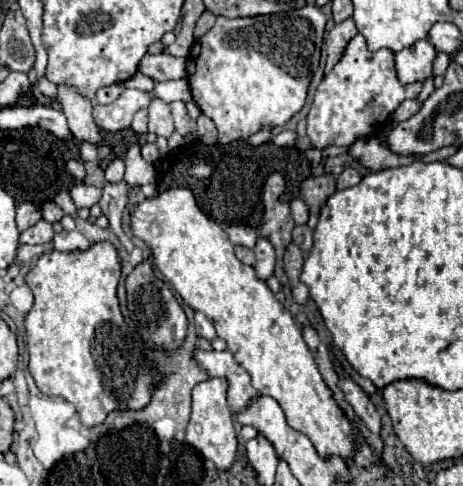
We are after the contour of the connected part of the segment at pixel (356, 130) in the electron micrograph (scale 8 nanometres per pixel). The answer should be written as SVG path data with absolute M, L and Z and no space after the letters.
M355 35L341 61L317 87L309 115L307 137L313 149L327 149L329 145L353 145L357 139L377 137L387 129L391 113L405 101L415 99L421 91L421 83L401 85L395 73L395 55L387 49L371 53L363 35Z

